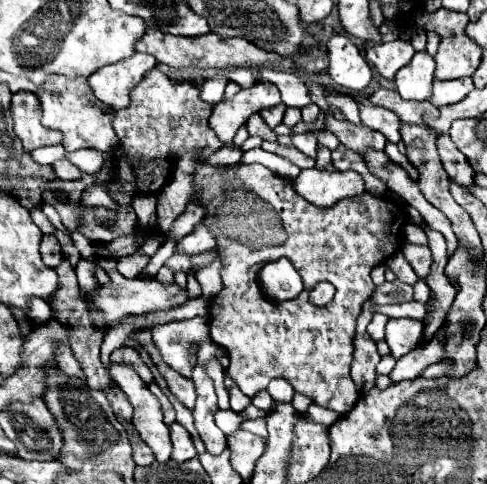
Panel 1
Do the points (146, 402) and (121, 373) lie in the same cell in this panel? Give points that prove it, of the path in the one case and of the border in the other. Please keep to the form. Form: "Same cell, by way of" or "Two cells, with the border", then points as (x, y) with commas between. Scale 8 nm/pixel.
Same cell, by way of (134, 389)

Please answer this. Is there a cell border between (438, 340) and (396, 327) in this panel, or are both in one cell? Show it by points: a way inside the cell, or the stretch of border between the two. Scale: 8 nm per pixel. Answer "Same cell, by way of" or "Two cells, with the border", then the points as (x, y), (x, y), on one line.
Two cells, with the border (398, 361), (400, 359), (403, 359), (403, 356), (410, 354), (417, 346), (420, 346), (425, 341)

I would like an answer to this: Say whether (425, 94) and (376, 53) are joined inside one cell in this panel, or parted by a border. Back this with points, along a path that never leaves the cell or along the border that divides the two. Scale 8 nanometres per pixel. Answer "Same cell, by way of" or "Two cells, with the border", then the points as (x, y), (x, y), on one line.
Two cells, with the border (394, 79), (395, 74), (401, 68), (403, 68), (403, 66), (406, 66), (411, 61), (411, 58), (413, 58), (416, 52)

